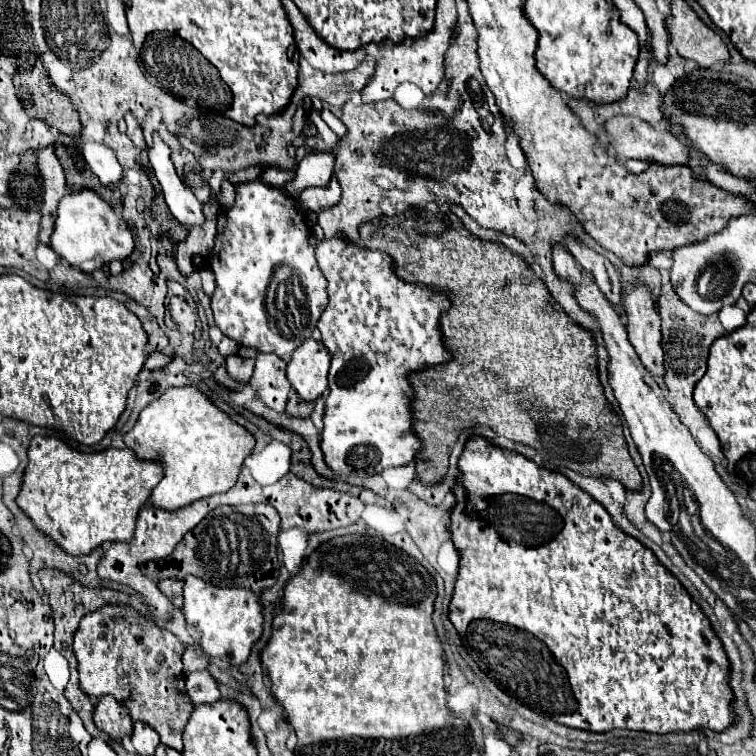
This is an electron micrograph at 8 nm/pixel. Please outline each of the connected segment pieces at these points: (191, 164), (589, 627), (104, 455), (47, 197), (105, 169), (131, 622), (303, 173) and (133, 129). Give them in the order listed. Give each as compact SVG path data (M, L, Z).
M158 128L158 136L170 146L170 150L172 150L172 162L174 162L174 166L176 166L178 176L180 176L182 180L188 180L188 184L190 184L190 186L194 188L194 192L196 192L196 198L198 198L202 204L206 204L206 202L210 200L212 192L210 192L210 186L206 184L206 180L202 178L202 168L200 168L198 160L196 160L188 150L184 150L184 148L180 146L178 138L172 136L166 128Z
M484 436L468 438L464 452L458 460L458 470L460 470L460 476L452 488L456 496L456 505L450 512L450 534L460 554L460 568L458 568L458 578L454 584L454 594L450 600L448 618L454 624L454 628L460 630L460 638L466 644L470 658L480 666L480 670L486 676L492 678L492 682L502 692L522 702L524 706L532 708L534 712L554 718L556 722L564 726L582 728L590 732L608 732L614 728L644 730L644 732L656 732L656 734L678 732L678 730L690 732L696 728L702 728L702 730L708 728L708 730L720 732L734 722L734 714L730 708L732 692L728 686L730 662L708 618L702 614L702 610L698 608L694 600L690 602L690 594L656 560L652 550L648 550L638 540L634 540L632 536L626 536L620 528L614 526L610 514L600 502L596 502L590 494L574 486L564 474L546 470L518 452L498 448Z
M34 436L28 448L28 466L22 476L22 486L16 498L20 510L28 514L36 530L54 540L70 556L86 556L106 540L128 542L134 534L136 514L150 498L156 484L162 480L164 466L150 462L138 462L136 454L128 448L106 448L102 452L78 452L66 446L56 436Z
M46 146L38 152L38 170L44 180L44 204L42 204L42 228L40 228L40 242L48 244L50 234L56 220L56 204L66 192L66 180L58 158L54 156L54 146Z
M86 142L82 148L82 156L102 184L112 184L122 178L122 168L116 160L116 154L108 146Z
M104 606L104 610L94 610L80 620L80 626L74 634L74 656L78 660L78 676L80 676L80 690L92 698L100 698L104 694L112 694L128 712L132 722L144 722L152 726L160 742L182 750L182 734L184 726L194 710L186 688L184 688L184 672L182 672L182 654L186 646L178 642L174 634L168 630L158 628L152 620L128 606Z
M328 152L322 154L306 154L298 165L296 178L285 184L283 191L297 199L304 188L309 186L328 186L332 176L332 156Z
M128 112L125 116L125 121L127 124L127 135L132 140L135 146L137 147L146 147L145 139L143 136L142 129L138 124L136 118L134 118L133 114Z

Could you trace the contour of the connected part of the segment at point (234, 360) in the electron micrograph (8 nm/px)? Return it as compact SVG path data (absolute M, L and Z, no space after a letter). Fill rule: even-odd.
M228 356L226 366L228 366L228 376L232 380L238 380L242 384L250 382L252 372L254 372L254 360L244 360L240 356Z

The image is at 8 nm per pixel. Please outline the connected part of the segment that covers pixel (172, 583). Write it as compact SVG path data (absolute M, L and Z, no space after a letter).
M160 580L158 582L158 588L160 592L176 606L176 608L182 608L182 582L176 582L176 580Z

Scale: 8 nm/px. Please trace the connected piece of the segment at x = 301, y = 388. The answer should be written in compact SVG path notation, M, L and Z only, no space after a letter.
M308 338L292 354L292 360L286 366L286 378L298 396L306 402L314 402L328 388L328 368L330 354L322 342Z

